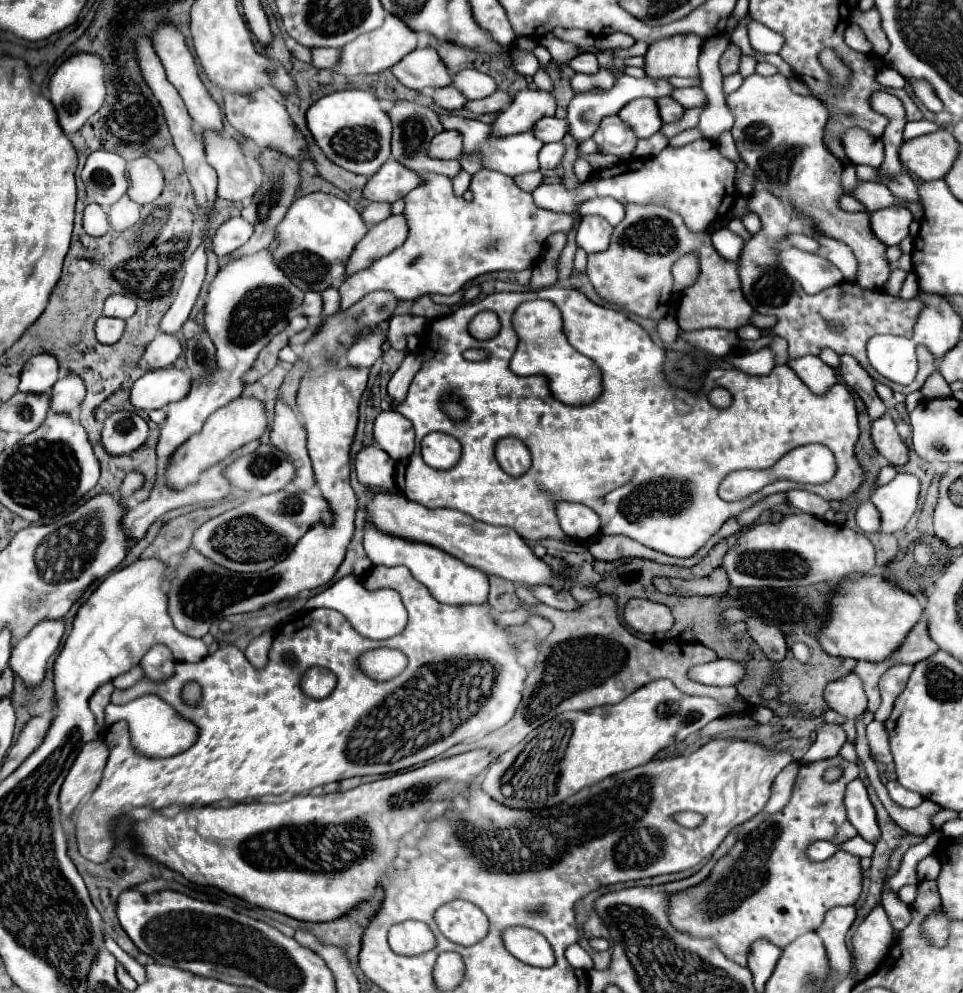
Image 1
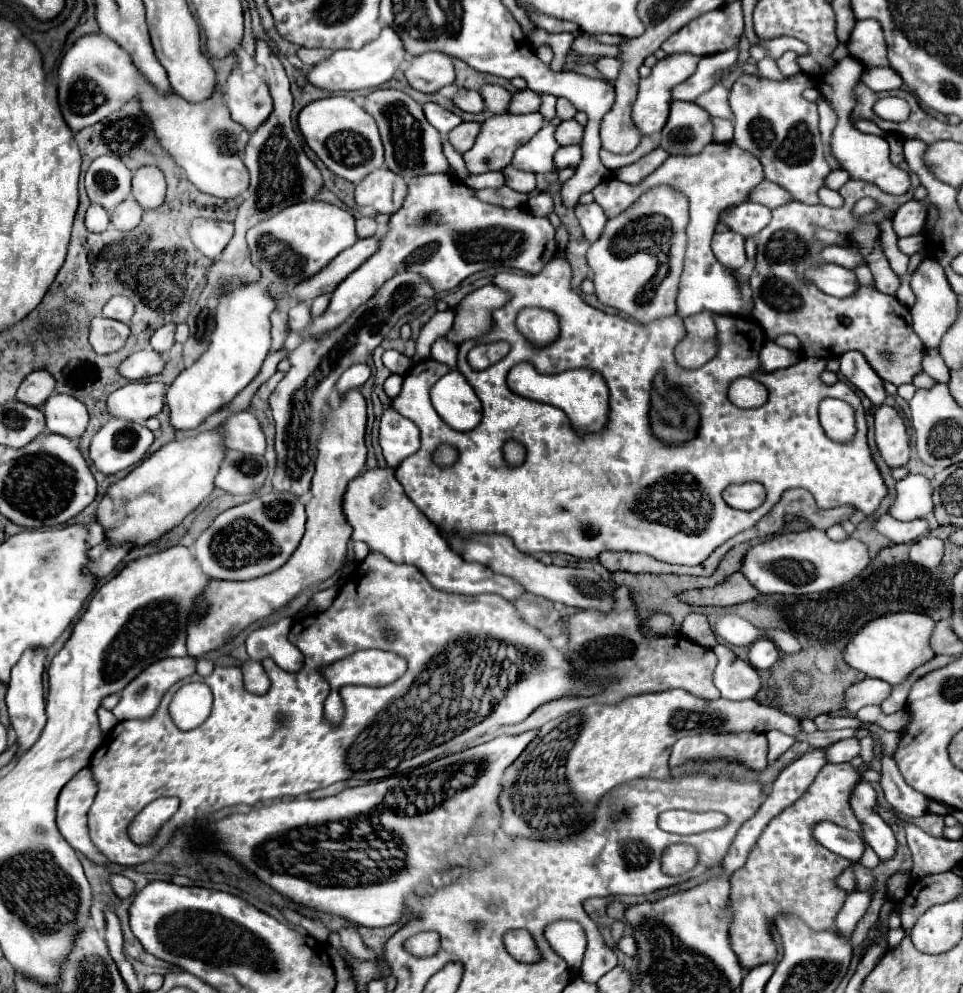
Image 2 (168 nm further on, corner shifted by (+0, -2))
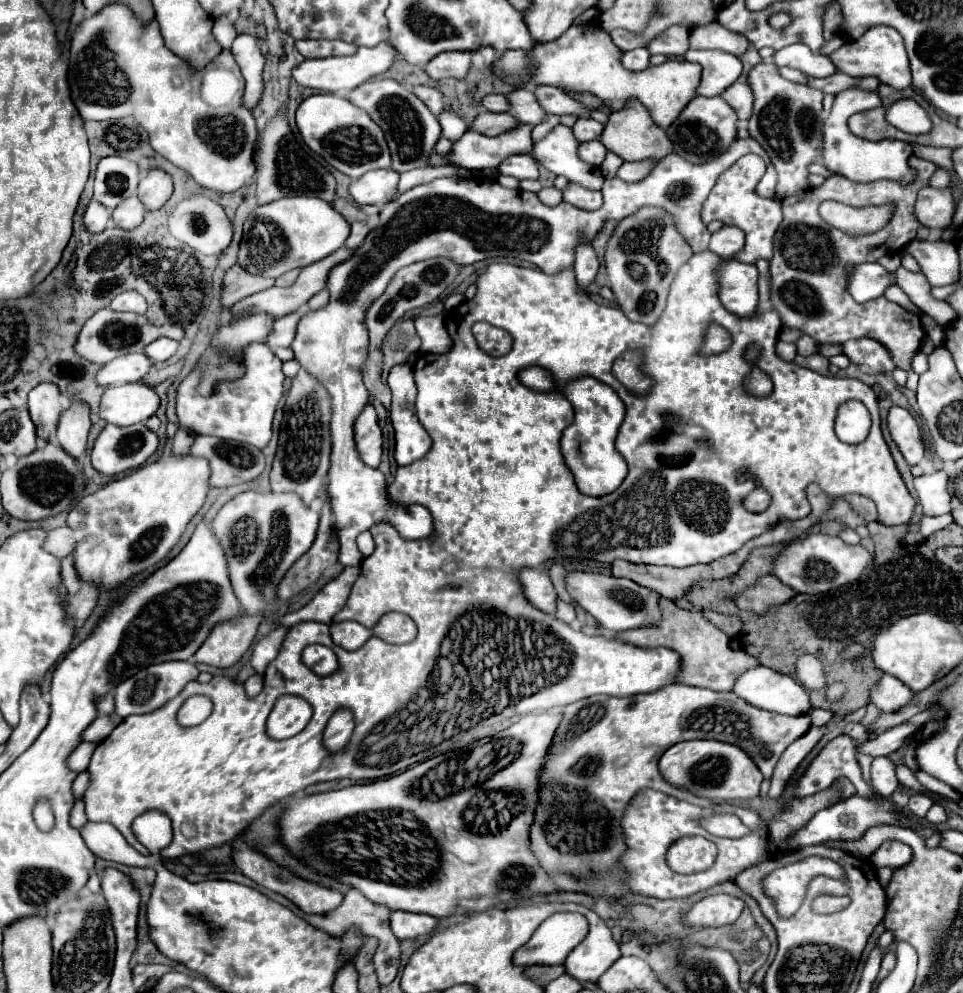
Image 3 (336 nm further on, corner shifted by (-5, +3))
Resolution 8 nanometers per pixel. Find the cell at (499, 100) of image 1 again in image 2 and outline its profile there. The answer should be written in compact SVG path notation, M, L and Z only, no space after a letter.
M524 89L512 95L510 113L534 113L538 109L540 109L540 93L532 89Z

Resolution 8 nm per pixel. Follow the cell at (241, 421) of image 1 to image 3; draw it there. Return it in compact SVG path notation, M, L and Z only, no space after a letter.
M163 454L155 462L143 464L121 480L113 480L99 492L81 498L69 512L67 524L77 540L75 548L75 568L83 580L95 580L103 588L113 588L133 574L139 574L155 564L159 564L165 554L177 544L185 532L189 520L205 504L209 492L209 462L193 454Z

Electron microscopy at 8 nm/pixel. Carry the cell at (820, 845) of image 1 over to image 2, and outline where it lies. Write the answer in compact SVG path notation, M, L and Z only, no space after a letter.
M820 821L812 827L812 837L816 843L826 847L828 851L856 863L864 853L864 843L856 831L844 829L840 825L834 825L832 821Z

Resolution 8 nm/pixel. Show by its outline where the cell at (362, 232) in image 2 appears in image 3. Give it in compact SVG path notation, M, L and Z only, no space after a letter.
M353 222L353 224L351 224L351 236L347 238L345 246L347 246L347 248L357 248L357 246L361 246L367 234L369 234L369 226L367 226L365 222Z

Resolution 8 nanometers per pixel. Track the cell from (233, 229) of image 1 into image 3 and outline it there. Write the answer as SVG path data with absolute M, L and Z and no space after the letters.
M193 196L193 198L183 200L169 218L169 232L177 240L185 242L187 246L191 246L203 254L221 254L231 244L231 238L233 238L231 220L227 218L225 210L217 202L213 202L205 196Z

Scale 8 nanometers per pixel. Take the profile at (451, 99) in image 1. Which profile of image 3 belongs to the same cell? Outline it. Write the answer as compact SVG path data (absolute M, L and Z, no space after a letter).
M489 94L489 96L485 96L485 100L481 100L481 106L485 110L489 110L489 112L507 112L509 110L509 102L501 94Z

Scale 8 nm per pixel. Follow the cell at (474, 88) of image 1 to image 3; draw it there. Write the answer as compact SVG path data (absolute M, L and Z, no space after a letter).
M515 88L511 94L507 94L509 100L509 114L525 124L539 124L545 120L545 112L537 104L537 98L527 88Z

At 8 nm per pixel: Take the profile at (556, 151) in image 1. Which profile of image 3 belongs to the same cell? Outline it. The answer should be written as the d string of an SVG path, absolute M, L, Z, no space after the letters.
M599 140L583 142L583 144L579 144L579 150L577 150L577 154L581 156L581 160L587 160L593 166L599 166L603 162L605 152L607 152L607 148Z

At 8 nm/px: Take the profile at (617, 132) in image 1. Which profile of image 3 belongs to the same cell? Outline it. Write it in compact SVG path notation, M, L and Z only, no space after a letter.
M629 100L625 102L625 106L617 112L611 112L609 114L609 122L605 124L605 130L601 134L601 142L605 144L605 148L609 152L615 152L619 154L623 160L627 162L635 162L635 160L647 160L647 158L655 158L655 160L661 160L663 156L671 154L673 152L673 144L671 140L667 138L665 130L659 128L649 112L645 110L645 106L639 102L639 100Z

